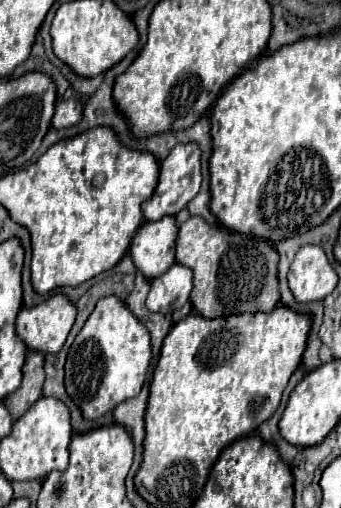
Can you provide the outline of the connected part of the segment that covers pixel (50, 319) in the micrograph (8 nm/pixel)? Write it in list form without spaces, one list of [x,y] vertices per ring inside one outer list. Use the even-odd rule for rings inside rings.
[[[52,295],[34,307],[22,307],[16,319],[18,337],[44,355],[58,353],[74,325],[76,307],[66,295]]]

